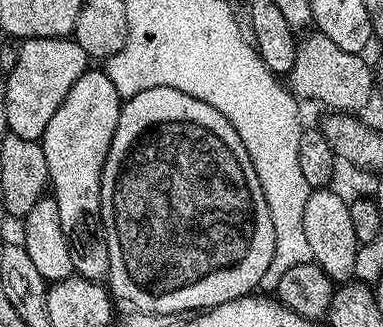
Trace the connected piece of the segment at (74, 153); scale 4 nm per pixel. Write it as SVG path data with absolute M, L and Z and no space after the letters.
M86 65L75 84L67 88L63 104L55 108L55 116L51 116L51 124L47 124L41 138L43 148L47 148L51 186L63 206L63 220L76 261L80 269L96 276L109 269L108 257L97 251L97 245L102 245L103 236L109 232L105 222L105 177L126 105L127 96L110 76L108 65Z

